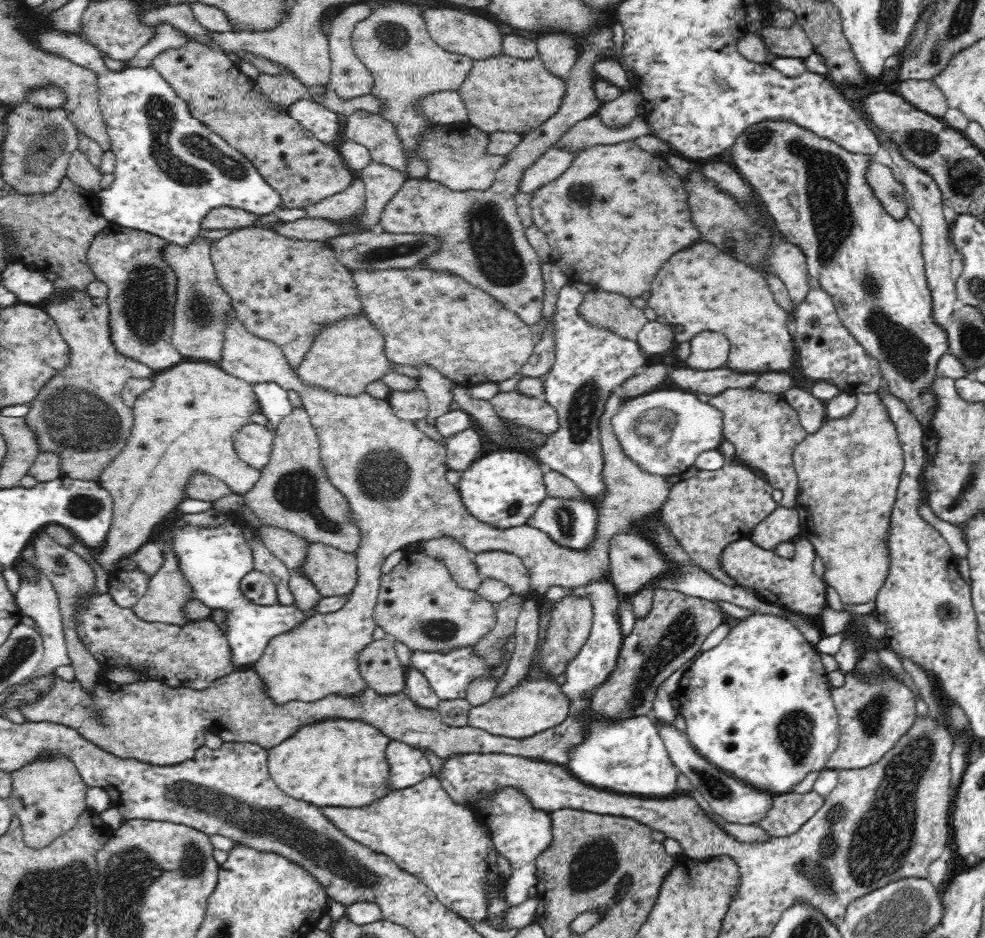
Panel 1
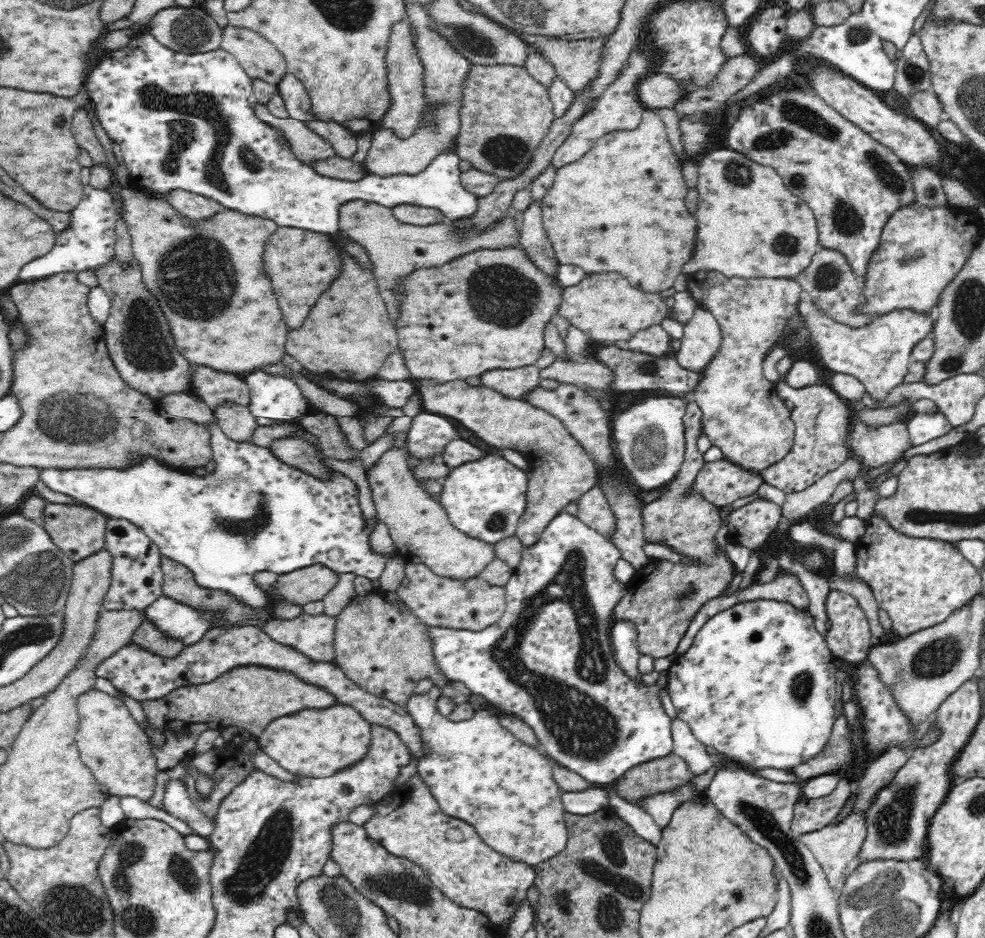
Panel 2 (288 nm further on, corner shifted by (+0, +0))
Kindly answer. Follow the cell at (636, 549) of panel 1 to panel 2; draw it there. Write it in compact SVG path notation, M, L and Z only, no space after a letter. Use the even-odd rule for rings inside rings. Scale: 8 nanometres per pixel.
M594 486L584 494L578 502L578 518L588 524L590 528L596 528L606 540L614 532L614 522L616 516L608 504L608 498L604 496L604 488Z

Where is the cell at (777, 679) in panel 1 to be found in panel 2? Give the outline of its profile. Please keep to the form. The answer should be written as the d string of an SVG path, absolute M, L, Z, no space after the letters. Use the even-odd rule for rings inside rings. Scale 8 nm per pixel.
M752 600L752 602L740 602L734 604L732 608L712 616L704 628L700 628L700 632L696 634L696 638L692 640L692 646L682 654L676 656L672 666L668 668L668 694L672 698L672 704L676 706L678 718L688 722L688 726L692 728L694 736L704 744L704 746L714 746L716 752L720 754L730 754L734 760L750 770L756 768L784 768L784 770L792 770L798 764L814 758L820 750L826 748L832 728L836 724L836 656L832 654L832 650L828 648L826 638L822 638L816 630L814 618L810 614L810 610L802 610L796 608L790 602L780 602L780 600Z

